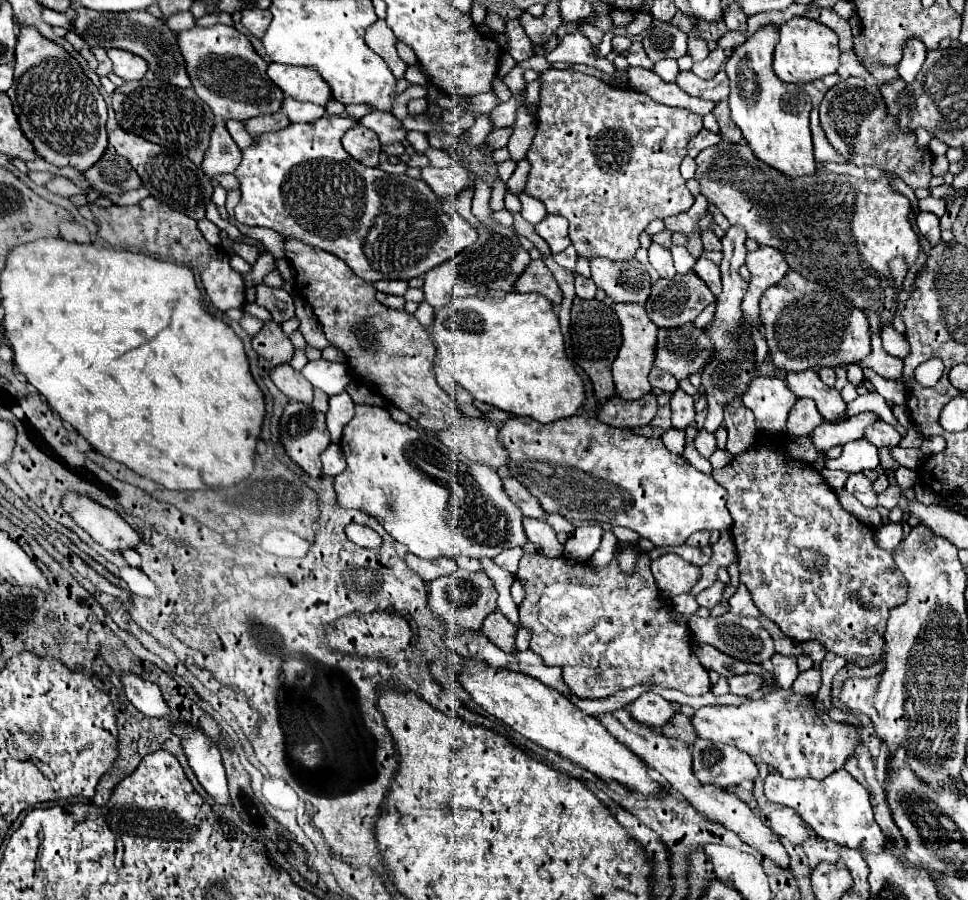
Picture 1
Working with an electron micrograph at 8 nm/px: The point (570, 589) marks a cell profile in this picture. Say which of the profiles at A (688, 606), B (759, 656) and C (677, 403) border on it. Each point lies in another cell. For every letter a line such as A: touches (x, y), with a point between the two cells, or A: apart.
A: touches (672, 607)
B: touches (689, 630)
C: apart

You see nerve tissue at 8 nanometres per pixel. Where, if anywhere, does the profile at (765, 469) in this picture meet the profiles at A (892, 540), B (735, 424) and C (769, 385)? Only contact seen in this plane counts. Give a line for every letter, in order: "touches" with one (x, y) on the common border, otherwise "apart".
A: touches (880, 546)
B: touches (748, 448)
C: touches (772, 436)

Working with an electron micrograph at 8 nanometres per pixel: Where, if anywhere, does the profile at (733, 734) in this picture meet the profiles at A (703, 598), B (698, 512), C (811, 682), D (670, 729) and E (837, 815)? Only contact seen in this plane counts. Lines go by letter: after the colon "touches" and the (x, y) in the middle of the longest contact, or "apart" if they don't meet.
A: apart
B: apart
C: touches (801, 694)
D: touches (692, 728)
E: touches (804, 777)

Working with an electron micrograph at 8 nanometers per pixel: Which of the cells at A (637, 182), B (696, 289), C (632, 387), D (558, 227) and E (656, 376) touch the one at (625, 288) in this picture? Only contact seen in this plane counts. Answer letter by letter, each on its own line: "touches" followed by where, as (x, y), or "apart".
A: touches (611, 259)
B: touches (649, 294)
C: touches (628, 302)
D: apart
E: apart

